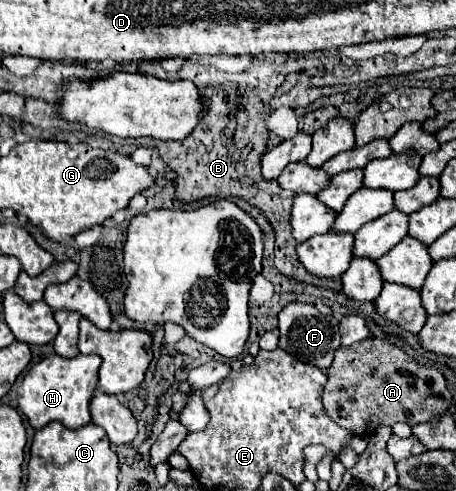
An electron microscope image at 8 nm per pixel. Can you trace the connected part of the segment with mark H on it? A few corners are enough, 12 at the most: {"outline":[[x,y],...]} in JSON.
{"outline":[[49,355],[17,389],[33,429],[91,423],[99,355]]}

